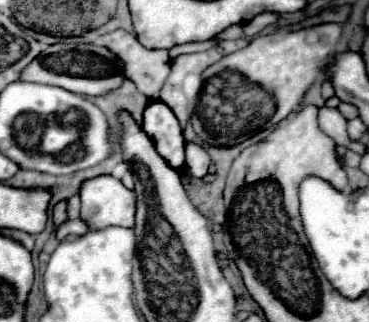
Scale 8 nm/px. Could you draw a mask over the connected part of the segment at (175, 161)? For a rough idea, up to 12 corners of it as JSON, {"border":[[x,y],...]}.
{"border":[[160,100],[144,110],[142,130],[174,168],[184,166],[184,136]]}

